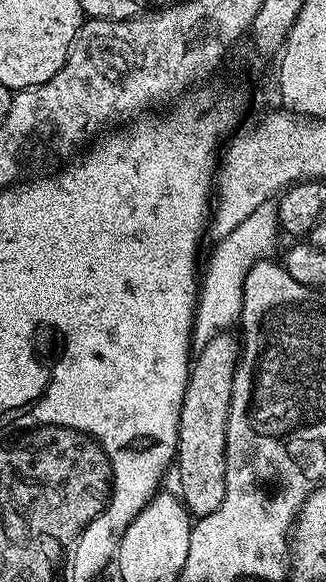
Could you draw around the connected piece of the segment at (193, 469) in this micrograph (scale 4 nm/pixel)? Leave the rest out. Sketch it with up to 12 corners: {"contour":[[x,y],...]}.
{"contour":[[237,340],[202,345],[173,464],[195,518],[225,498]]}

